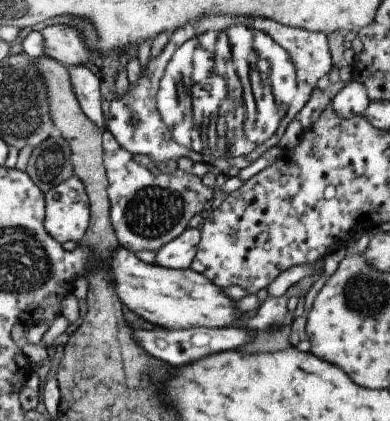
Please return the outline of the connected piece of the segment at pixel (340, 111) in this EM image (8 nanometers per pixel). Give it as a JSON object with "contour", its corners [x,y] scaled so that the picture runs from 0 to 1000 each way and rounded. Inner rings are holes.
{"contour":[[[915,192],[895,197],[849,240],[851,259],[874,283],[931,276],[949,245],[938,209]]]}

